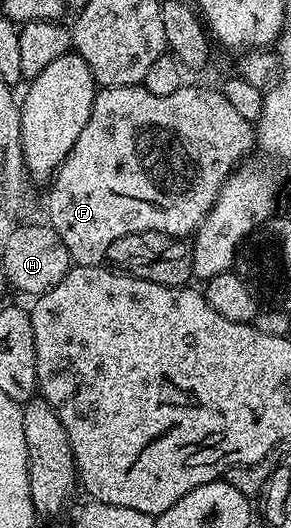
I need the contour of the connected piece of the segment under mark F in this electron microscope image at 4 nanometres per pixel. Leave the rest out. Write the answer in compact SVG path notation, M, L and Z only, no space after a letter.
M141 85L136 87L103 87L95 94L92 105L92 117L88 117L88 125L76 137L76 145L72 149L57 171L54 178L49 180L50 196L46 199L46 211L50 214L49 226L64 241L70 254L70 262L80 266L96 266L109 256L111 247L117 239L124 239L127 235L138 235L142 231L159 231L165 235L175 237L190 237L206 220L207 213L212 209L218 197L218 188L226 182L227 175L235 170L236 165L243 162L242 155L246 155L256 147L256 131L251 120L240 117L236 108L222 96L221 90L209 91L206 87L190 87L184 85L176 89L176 93L168 93L168 97L156 97L156 93L148 93L148 89Z

